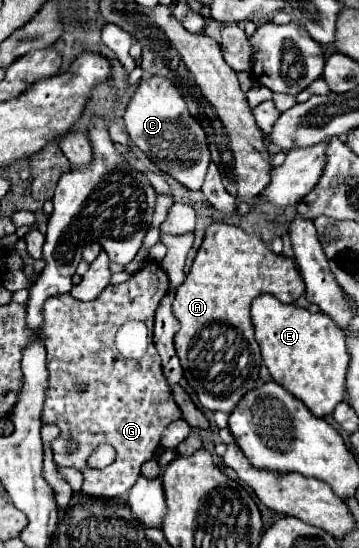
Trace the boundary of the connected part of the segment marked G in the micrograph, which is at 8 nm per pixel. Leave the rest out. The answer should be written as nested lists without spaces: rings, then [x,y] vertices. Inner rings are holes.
[[[147,262],[127,282],[121,282],[117,286],[107,286],[91,302],[81,302],[81,300],[75,300],[71,294],[65,294],[65,296],[55,296],[55,298],[47,300],[47,304],[43,304],[43,328],[40,331],[40,337],[43,344],[47,344],[49,386],[47,386],[47,396],[45,396],[45,404],[43,404],[43,412],[41,412],[41,422],[59,426],[61,436],[51,442],[53,462],[57,466],[73,466],[83,472],[83,476],[85,476],[83,494],[85,496],[123,498],[131,490],[135,480],[139,478],[141,464],[153,458],[167,424],[181,418],[181,410],[175,404],[171,388],[161,372],[161,358],[159,358],[155,346],[149,346],[149,350],[137,360],[121,356],[121,352],[115,348],[115,332],[125,322],[143,320],[143,322],[149,322],[149,330],[153,328],[155,310],[157,310],[161,298],[167,294],[167,290],[169,290],[167,274],[161,270],[161,266]],[[77,384],[85,384],[87,390],[83,394],[77,394],[75,392]],[[69,438],[75,438],[79,444],[79,448],[75,452],[65,452],[65,444]],[[103,442],[111,444],[117,450],[115,462],[103,470],[87,468],[89,454]]]

